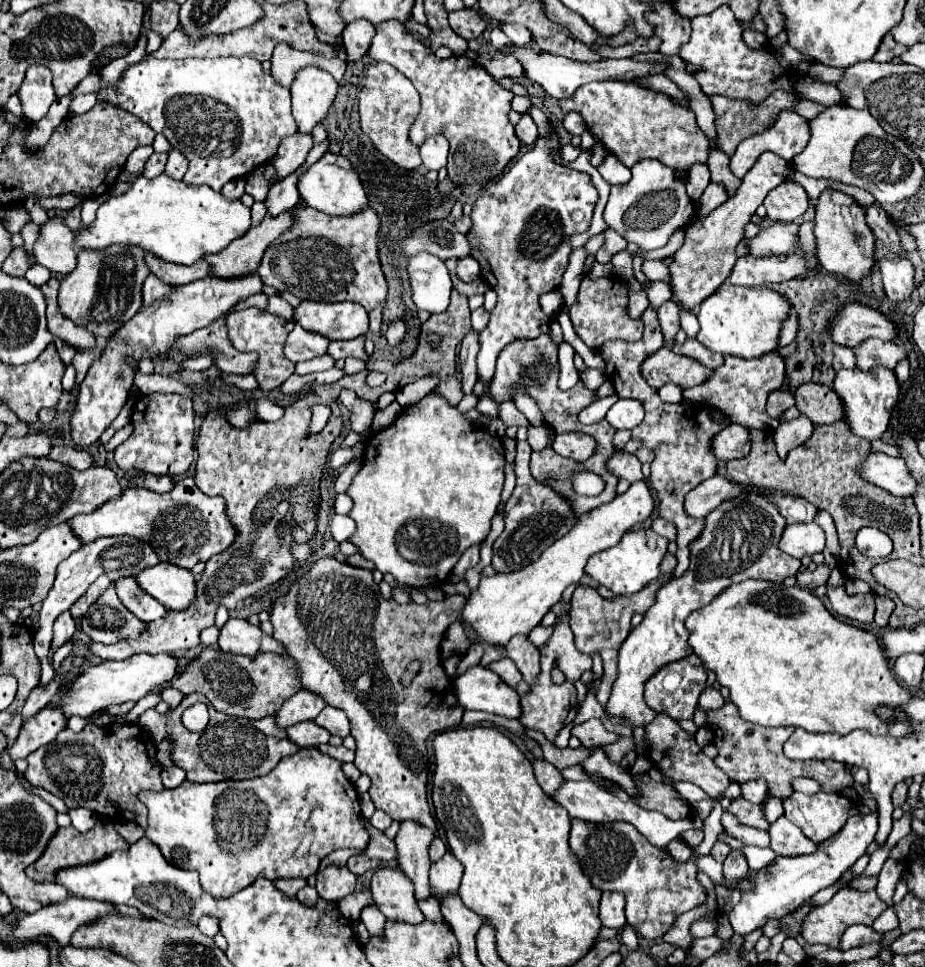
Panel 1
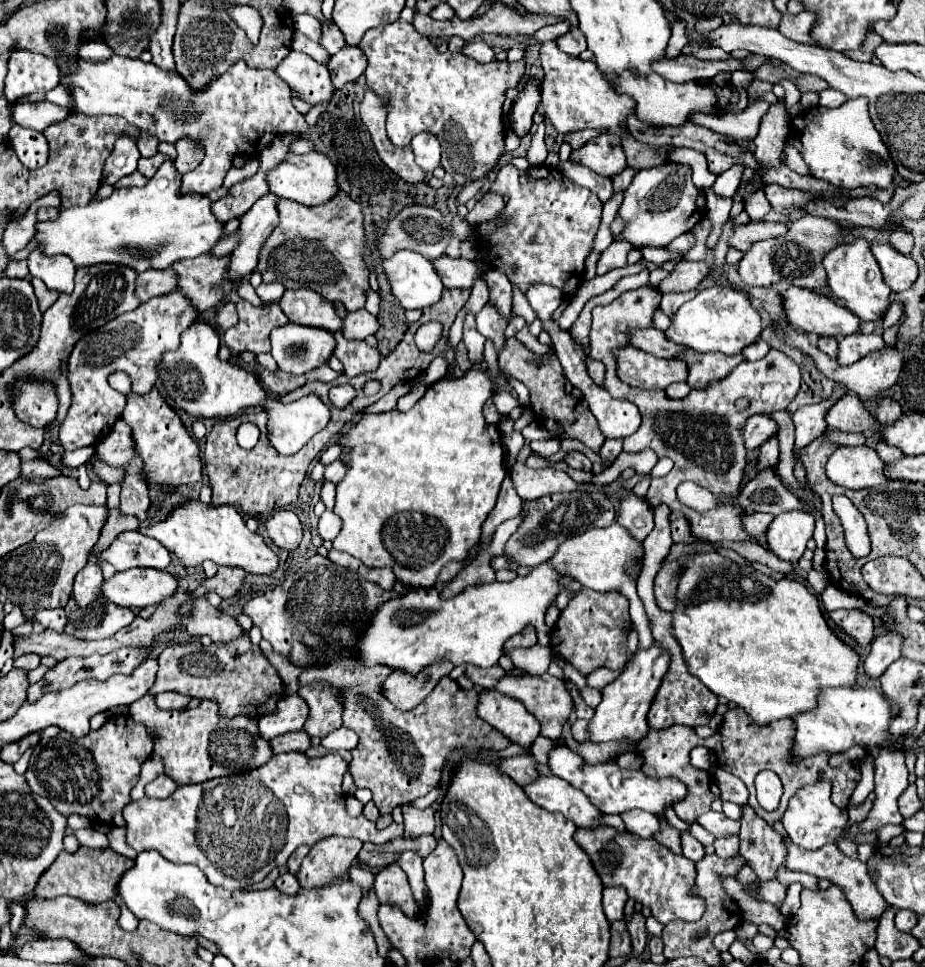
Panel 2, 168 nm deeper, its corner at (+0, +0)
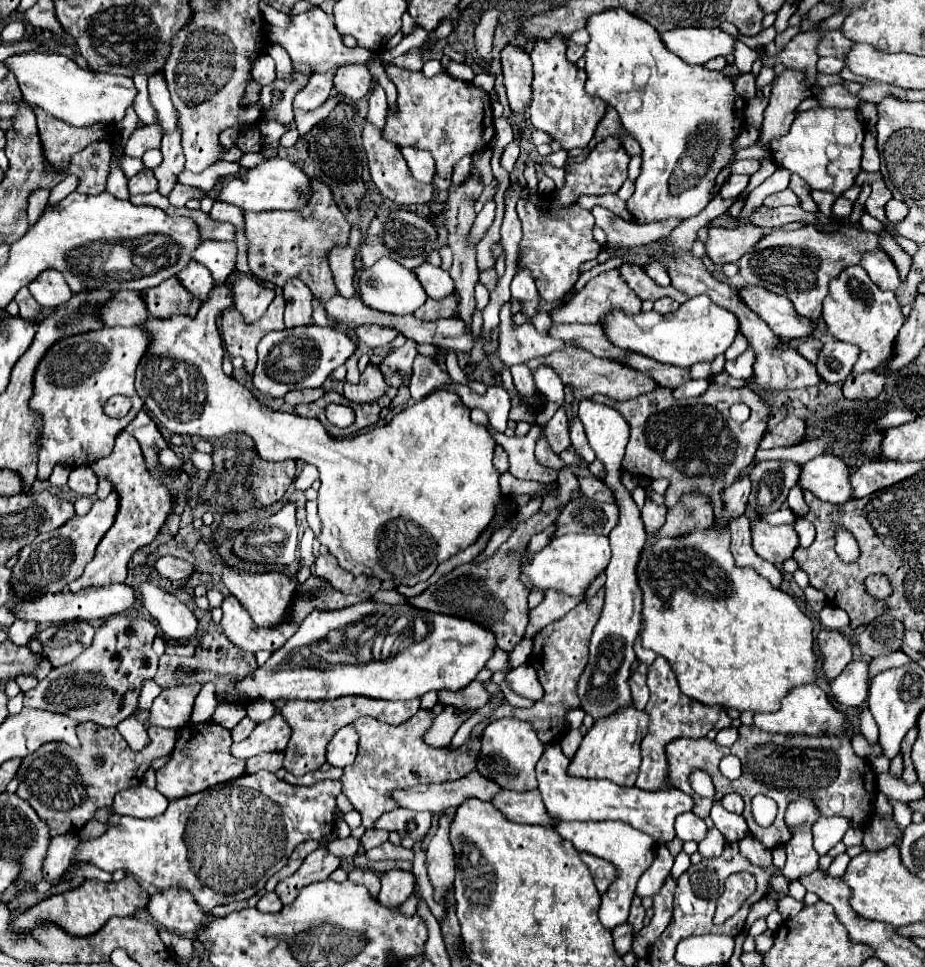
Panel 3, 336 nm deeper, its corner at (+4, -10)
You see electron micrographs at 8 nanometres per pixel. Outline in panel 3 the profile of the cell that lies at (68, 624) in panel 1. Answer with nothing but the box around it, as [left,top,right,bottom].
[9,619,37,645]

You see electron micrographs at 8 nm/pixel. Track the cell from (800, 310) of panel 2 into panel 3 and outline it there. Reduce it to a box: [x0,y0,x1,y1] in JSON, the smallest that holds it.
[737,287,813,339]

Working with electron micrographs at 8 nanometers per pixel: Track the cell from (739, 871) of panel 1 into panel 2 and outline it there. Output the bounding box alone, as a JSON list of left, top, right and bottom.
[713,837,739,859]

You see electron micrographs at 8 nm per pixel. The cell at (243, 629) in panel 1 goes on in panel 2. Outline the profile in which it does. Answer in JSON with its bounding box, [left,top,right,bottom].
[183,599,243,643]

